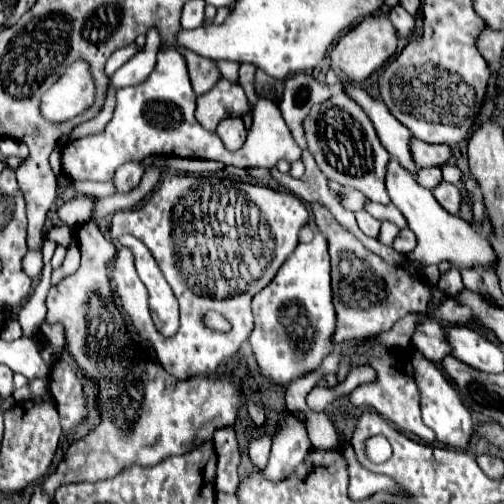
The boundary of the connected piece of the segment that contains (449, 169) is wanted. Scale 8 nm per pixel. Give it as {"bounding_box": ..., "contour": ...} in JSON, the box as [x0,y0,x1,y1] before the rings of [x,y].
{"bounding_box":[441,164,461,184],"contour":[[[445,164],[445,166],[441,168],[441,172],[443,172],[443,180],[445,180],[445,182],[451,182],[451,184],[461,182],[461,170],[459,170],[457,166]]]}

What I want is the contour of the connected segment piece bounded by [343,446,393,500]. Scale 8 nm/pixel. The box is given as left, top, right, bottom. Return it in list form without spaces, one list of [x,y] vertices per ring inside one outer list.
[[[345,446],[343,452],[349,456],[349,474],[351,474],[351,482],[349,482],[349,496],[353,500],[361,500],[361,498],[367,498],[379,490],[393,490],[393,482],[387,478],[387,476],[381,476],[381,474],[373,474],[365,468],[361,468],[357,462],[355,462],[355,454],[353,454],[353,448],[351,446]]]

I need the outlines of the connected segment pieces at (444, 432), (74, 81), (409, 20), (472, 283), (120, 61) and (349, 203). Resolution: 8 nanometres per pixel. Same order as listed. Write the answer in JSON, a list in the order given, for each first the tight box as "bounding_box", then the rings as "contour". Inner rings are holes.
[{"bounding_box":[411,352,475,448],"contour":[[[411,352],[411,362],[415,368],[415,380],[417,380],[417,388],[421,392],[421,412],[423,412],[423,422],[433,428],[433,432],[437,434],[437,440],[453,446],[453,448],[467,448],[475,422],[471,416],[471,410],[467,406],[463,406],[457,390],[453,388],[453,384],[445,378],[445,374],[441,372],[441,368],[423,358],[419,352]]]},{"bounding_box":[41,60,95,122],"contour":[[[81,60],[71,64],[65,74],[43,94],[41,114],[53,122],[69,120],[93,104],[95,84],[89,66]]]},{"bounding_box":[389,4,415,40],"contour":[[[399,4],[395,8],[391,8],[389,18],[391,18],[391,22],[397,28],[397,32],[399,32],[401,38],[409,40],[415,34],[415,18],[407,10],[403,10]]]},{"bounding_box":[461,270,483,292],"contour":[[[461,270],[461,276],[463,276],[463,284],[469,290],[477,290],[479,292],[483,288],[483,280],[481,280],[477,270]]]},{"bounding_box":[105,44,137,76],"contour":[[[135,44],[117,50],[117,52],[107,60],[107,64],[105,64],[105,74],[107,74],[107,76],[113,76],[113,72],[115,72],[117,68],[121,68],[133,54],[137,54],[137,46],[135,46]]]},{"bounding_box":[339,190,365,212],"contour":[[[349,190],[349,192],[343,192],[339,196],[339,202],[341,202],[341,206],[345,206],[345,208],[349,208],[349,210],[355,212],[355,210],[361,210],[363,208],[365,196],[361,192],[357,192],[357,190]]]}]

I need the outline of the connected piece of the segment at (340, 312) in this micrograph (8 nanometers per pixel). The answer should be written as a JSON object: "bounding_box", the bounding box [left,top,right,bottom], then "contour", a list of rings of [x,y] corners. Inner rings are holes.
{"bounding_box":[313,204,431,344],"contour":[[[313,204],[313,216],[319,230],[329,240],[331,254],[331,286],[333,286],[333,306],[337,314],[337,326],[333,344],[343,344],[349,340],[363,340],[389,330],[405,314],[427,312],[427,302],[431,298],[431,288],[427,282],[411,278],[401,266],[387,266],[379,256],[363,248],[359,240],[353,238],[343,226],[339,226],[327,208]],[[353,256],[359,256],[359,266]]]}

